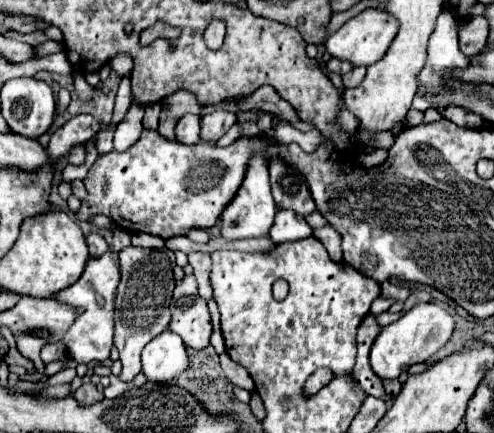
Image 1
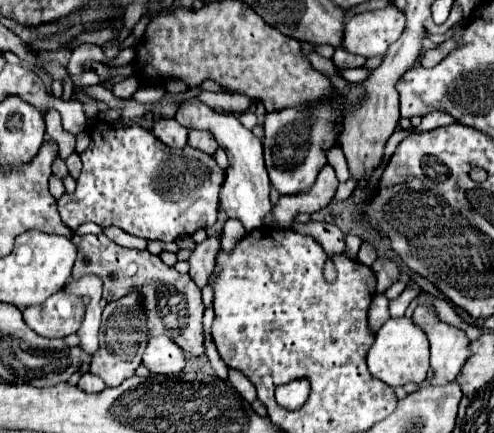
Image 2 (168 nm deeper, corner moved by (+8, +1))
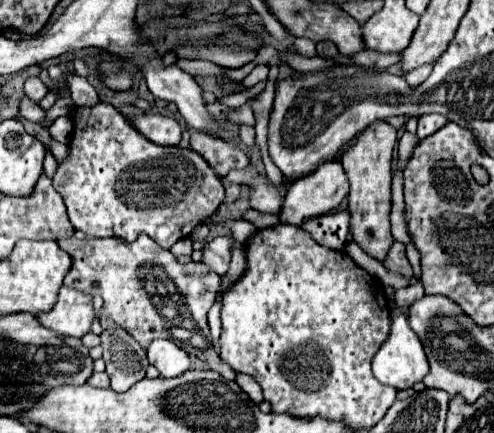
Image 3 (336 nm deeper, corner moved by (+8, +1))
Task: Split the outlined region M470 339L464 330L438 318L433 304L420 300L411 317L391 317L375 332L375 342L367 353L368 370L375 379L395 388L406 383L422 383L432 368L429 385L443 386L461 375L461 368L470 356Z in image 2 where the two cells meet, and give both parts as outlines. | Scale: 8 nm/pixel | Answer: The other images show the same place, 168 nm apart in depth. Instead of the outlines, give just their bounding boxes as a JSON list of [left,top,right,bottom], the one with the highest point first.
[[411,300,471,386],[367,317,429,388]]

